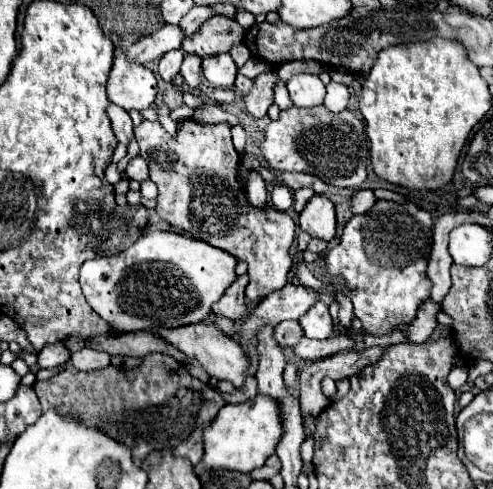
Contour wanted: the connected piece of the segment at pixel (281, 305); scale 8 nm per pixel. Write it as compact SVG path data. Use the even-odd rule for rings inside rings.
M286 284L282 290L272 292L256 306L256 310L242 322L242 336L252 338L260 326L276 326L282 320L298 320L306 310L318 302L318 292L300 284Z

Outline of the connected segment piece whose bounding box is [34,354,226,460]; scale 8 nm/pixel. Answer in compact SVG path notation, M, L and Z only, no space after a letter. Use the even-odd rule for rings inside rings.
M150 354L144 358L144 364L134 370L108 366L96 372L80 372L68 366L54 378L36 382L34 392L42 404L42 412L48 408L80 412L86 426L96 426L100 432L130 448L134 460L142 460L152 450L178 446L192 430L214 420L218 410L226 404L212 386L190 376L180 362L166 354ZM180 390L186 390L186 396L178 396Z

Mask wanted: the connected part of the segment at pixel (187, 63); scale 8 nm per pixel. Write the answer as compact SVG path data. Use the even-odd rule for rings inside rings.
M186 54L180 68L180 74L184 76L186 84L190 84L192 88L196 88L200 82L200 62L202 58L198 54Z

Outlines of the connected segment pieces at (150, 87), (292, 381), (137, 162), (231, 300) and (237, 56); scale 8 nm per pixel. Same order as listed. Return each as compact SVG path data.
M120 52L108 78L108 98L124 110L146 110L154 104L158 86L154 74L144 66L130 66Z
M288 362L284 368L284 382L286 386L294 392L296 386L298 386L298 372L296 372L296 366L292 362Z
M140 156L132 158L132 160L128 162L128 166L126 166L126 176L128 176L130 180L138 180L138 182L146 180L146 178L148 178L148 166L146 166L146 160L140 158Z
M238 276L232 286L224 292L224 296L212 306L212 312L216 316L230 318L234 322L240 322L246 318L246 298L244 298L244 288L248 284L248 276Z
M243 43L233 46L230 50L230 55L238 68L242 67L251 58L250 50Z

